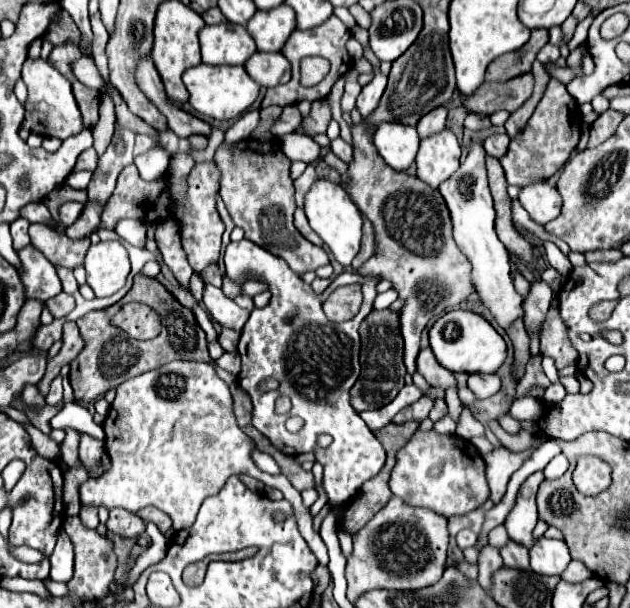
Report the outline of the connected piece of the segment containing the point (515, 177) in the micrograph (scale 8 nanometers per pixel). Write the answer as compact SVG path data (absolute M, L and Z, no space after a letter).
M551 79L533 117L529 119L525 129L515 139L511 139L509 151L501 157L507 183L523 187L529 185L531 181L543 181L549 179L553 173L557 173L579 143L581 129L577 133L577 119L581 125L581 111L577 101L567 93L561 81Z

